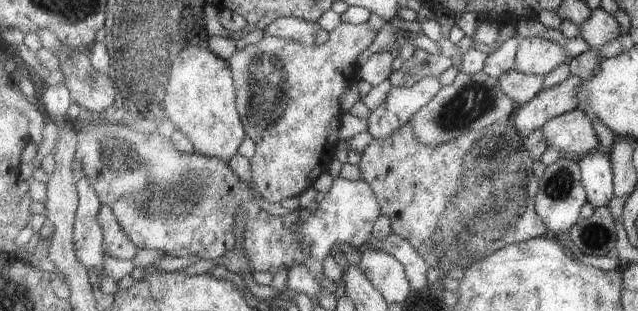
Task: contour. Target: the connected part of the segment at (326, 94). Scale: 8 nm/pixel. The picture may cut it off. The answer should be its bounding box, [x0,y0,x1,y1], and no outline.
[227,22,380,204]

